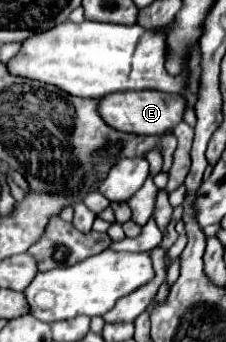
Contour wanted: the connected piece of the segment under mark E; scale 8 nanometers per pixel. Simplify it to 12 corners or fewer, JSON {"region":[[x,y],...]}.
{"region":[[123,91],[101,99],[117,131],[165,135],[187,99],[161,91]]}

